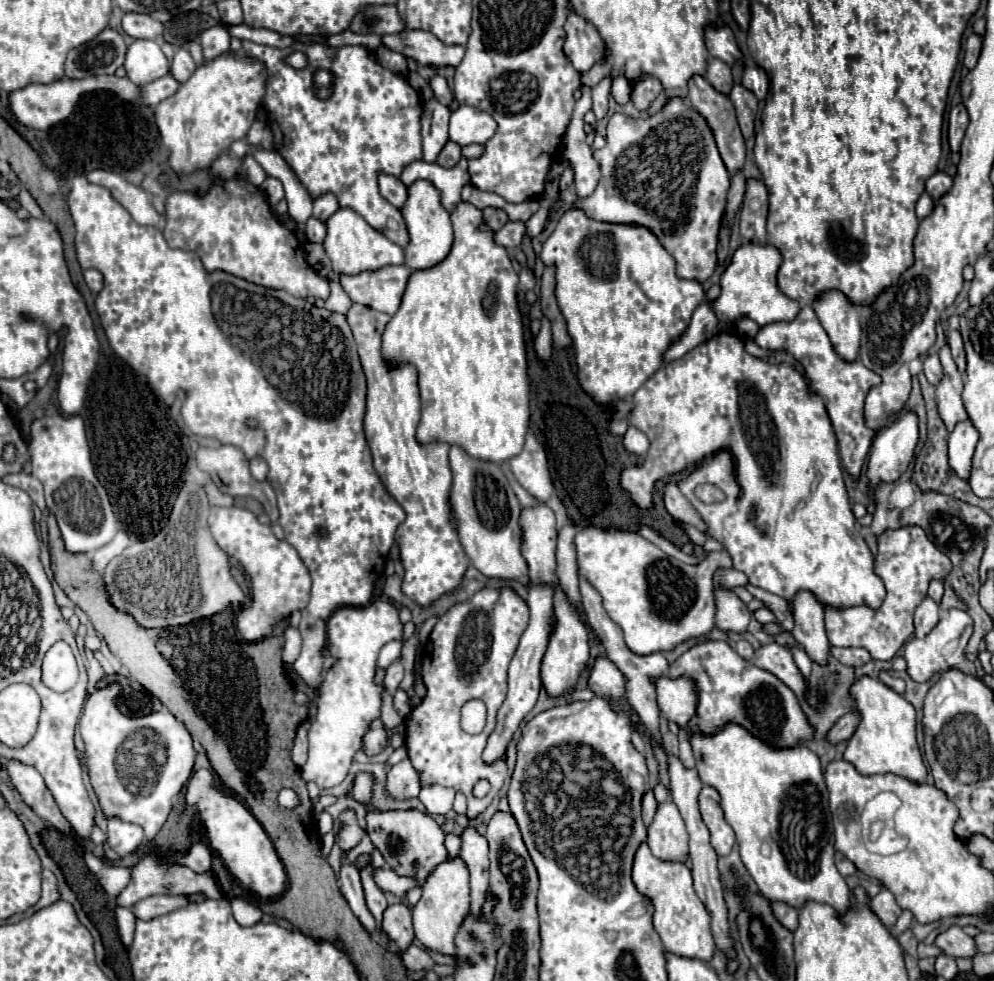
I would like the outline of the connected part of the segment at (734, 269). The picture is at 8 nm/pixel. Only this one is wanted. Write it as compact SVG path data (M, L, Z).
M753 242L743 244L737 248L733 254L733 262L725 268L721 276L721 294L717 302L713 304L717 310L717 318L721 322L741 320L741 318L751 318L759 326L775 324L775 322L791 322L799 310L801 304L789 296L785 296L777 288L777 270L781 266L781 254L775 250L775 246L759 246Z

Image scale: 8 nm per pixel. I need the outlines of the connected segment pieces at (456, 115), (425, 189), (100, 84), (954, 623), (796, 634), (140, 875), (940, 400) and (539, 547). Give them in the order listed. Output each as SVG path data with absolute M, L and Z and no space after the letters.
M459 106L451 112L449 120L449 140L459 146L483 144L495 134L495 120L475 108L475 106Z
M417 180L413 186L409 186L409 198L401 214L409 230L409 246L405 248L405 266L411 270L427 270L443 262L453 246L453 228L449 212L441 206L439 190L427 180Z
M99 76L99 78L81 78L81 80L57 80L51 84L27 84L19 90L9 92L9 108L11 112L17 116L17 120L21 124L25 124L27 128L35 128L35 130L49 130L51 126L63 122L63 118L67 118L75 104L79 102L79 98L87 92L97 92L97 90L107 90L107 92L115 92L119 98L127 100L127 102L135 102L135 84L129 78L117 78L117 76Z
M951 608L939 622L937 626L925 636L925 638L911 638L905 644L905 660L907 660L907 674L915 682L927 682L935 674L945 672L949 668L959 668L965 674L975 674L975 664L965 658L965 646L969 636L973 634L973 620L965 610Z
M799 592L795 596L795 626L791 630L793 638L799 642L799 646L807 652L811 662L825 666L829 662L829 640L825 634L825 622L823 622L823 606L811 598L807 592Z
M145 856L131 868L131 880L115 898L115 906L131 908L137 900L153 896L153 894L197 894L197 892L201 892L213 900L221 898L221 896L211 896L211 886L215 886L215 882L211 882L209 872L207 874L195 874L187 866L167 866L167 864L161 864L159 860L155 860L153 856Z
M945 344L939 350L939 360L943 366L943 378L937 384L937 408L939 408L939 416L943 418L947 430L953 430L957 422L967 420L967 412L961 400L961 392L963 392L963 376L957 370L957 364L951 358L951 350L949 344Z
M539 504L537 508L525 508L521 512L521 528L523 556L529 564L531 582L535 582L535 578L555 578L557 582L555 514L545 504Z

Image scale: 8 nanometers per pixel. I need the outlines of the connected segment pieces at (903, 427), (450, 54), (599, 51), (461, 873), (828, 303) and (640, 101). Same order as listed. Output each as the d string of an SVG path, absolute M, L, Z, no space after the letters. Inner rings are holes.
M913 410L901 414L893 424L883 428L869 454L867 478L875 488L879 482L895 482L909 466L919 442L919 418Z
M405 30L401 34L385 34L383 44L391 50L405 54L425 66L457 66L463 60L463 46L447 46L435 34L425 30Z
M571 12L565 30L567 40L563 50L571 58L571 64L577 72L589 72L595 62L603 62L603 40L595 26Z
M449 858L443 862L443 866L435 868L435 874L427 878L427 882L421 886L423 896L413 908L413 930L415 938L431 952L445 954L455 958L457 956L457 946L455 946L455 936L469 914L469 882L467 882L467 866L463 866L461 858Z
M839 290L821 292L811 306L815 308L821 326L827 330L837 354L847 360L857 358L861 338L857 306Z
M643 78L637 84L633 84L631 100L641 110L641 108L647 108L661 94L661 90L663 90L663 86L661 86L659 80L655 80L655 78Z

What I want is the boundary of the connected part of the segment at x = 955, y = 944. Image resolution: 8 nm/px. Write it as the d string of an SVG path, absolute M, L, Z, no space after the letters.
M951 926L947 932L939 934L935 946L953 958L973 958L977 954L977 944L959 926Z

